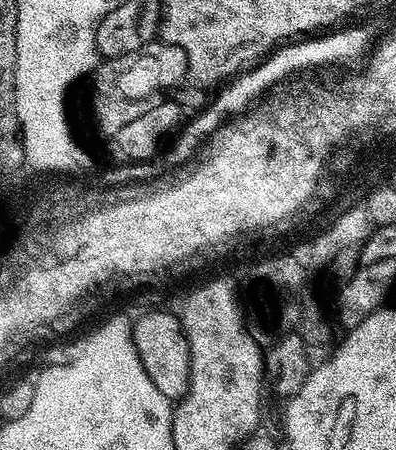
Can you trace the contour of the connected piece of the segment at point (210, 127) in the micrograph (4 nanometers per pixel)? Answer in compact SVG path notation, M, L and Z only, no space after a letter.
M368 22L362 26L352 26L342 32L336 32L334 34L332 34L333 32L330 32L315 38L306 38L279 47L253 68L243 73L239 73L230 83L221 87L218 90L220 92L213 98L212 102L186 126L184 124L181 127L181 130L177 133L177 136L179 136L174 146L169 149L166 148L163 151L168 166L183 165L184 163L187 163L201 147L202 141L205 141L211 136L228 117L245 111L268 89L271 89L278 83L284 81L282 79L286 76L296 74L302 70L334 64L340 60L354 60L360 55L363 57L371 47L371 44L377 39L379 32L380 29L378 30L376 23Z

